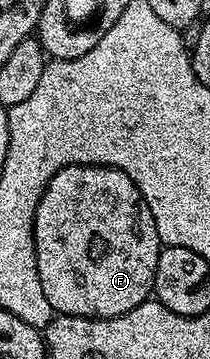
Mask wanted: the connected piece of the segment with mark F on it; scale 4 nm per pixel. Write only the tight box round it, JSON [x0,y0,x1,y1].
[33,165,163,321]

